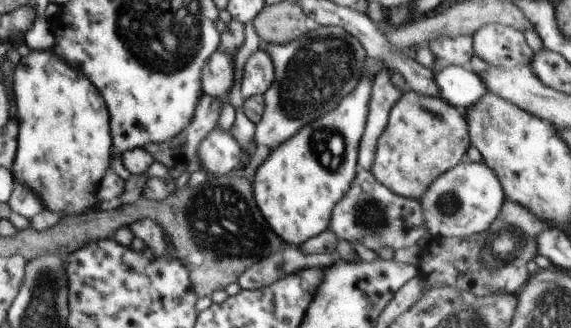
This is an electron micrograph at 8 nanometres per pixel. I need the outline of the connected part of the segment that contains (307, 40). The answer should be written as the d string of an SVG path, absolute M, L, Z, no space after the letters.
M321 26L291 42L269 44L266 51L274 64L274 81L264 94L264 113L255 126L254 141L257 146L267 146L270 152L295 136L305 125L332 111L365 76L366 50L341 27Z

